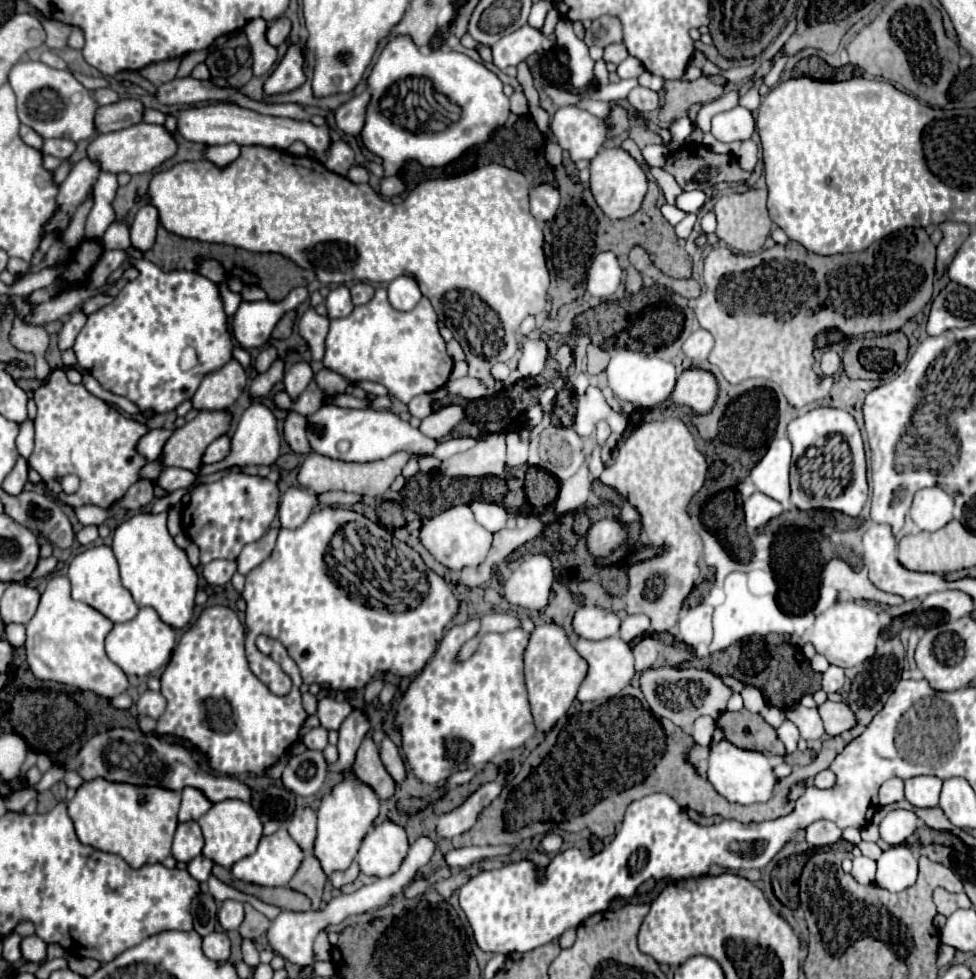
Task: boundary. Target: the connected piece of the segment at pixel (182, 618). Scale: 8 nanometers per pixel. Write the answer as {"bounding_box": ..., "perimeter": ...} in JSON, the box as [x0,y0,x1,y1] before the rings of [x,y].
{"bounding_box":[112,512,198,629],"perimeter":[[[162,512],[160,515],[136,513],[134,517],[126,519],[124,523],[120,523],[114,529],[112,551],[114,551],[114,555],[118,559],[118,565],[120,565],[122,585],[132,593],[136,605],[156,609],[156,613],[162,617],[164,623],[178,629],[178,627],[186,627],[190,623],[190,619],[192,619],[194,595],[196,595],[196,589],[198,589],[198,573],[192,569],[192,565],[188,563],[186,553],[174,543],[172,535],[168,533],[167,515],[168,512]]]}

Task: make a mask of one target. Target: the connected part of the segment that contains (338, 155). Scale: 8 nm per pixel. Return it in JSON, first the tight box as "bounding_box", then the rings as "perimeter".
{"bounding_box":[324,141,354,175],"perimeter":[[[334,141],[330,147],[330,157],[324,165],[334,173],[344,175],[354,165],[354,151],[344,141]]]}

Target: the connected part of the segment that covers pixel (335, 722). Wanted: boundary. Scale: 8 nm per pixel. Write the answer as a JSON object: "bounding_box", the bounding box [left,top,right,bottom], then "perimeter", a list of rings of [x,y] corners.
{"bounding_box":[318,697,350,729],"perimeter":[[[324,697],[318,701],[318,719],[324,729],[338,729],[340,723],[348,717],[350,713],[350,703],[348,701],[336,701],[330,697]]]}

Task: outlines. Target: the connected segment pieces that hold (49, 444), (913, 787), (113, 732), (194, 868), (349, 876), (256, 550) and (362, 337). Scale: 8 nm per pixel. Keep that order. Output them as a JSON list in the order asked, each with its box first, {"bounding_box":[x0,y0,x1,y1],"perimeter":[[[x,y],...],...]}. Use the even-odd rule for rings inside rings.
[{"bounding_box":[28,369,148,509],"perimeter":[[[54,369],[48,375],[48,379],[34,391],[34,401],[38,407],[34,419],[36,445],[28,465],[40,473],[46,487],[60,503],[68,507],[94,503],[108,509],[132,483],[138,481],[138,471],[146,461],[136,453],[136,443],[148,431],[146,425],[120,415],[118,409],[90,395],[84,385],[72,385],[66,379],[64,369]],[[70,473],[80,479],[80,489],[72,495],[62,489],[62,479]]]},{"bounding_box":[904,777,942,807],"perimeter":[[[912,777],[904,781],[906,799],[914,807],[936,807],[942,781],[938,777]]]},{"bounding_box":[76,729,252,801],"perimeter":[[[110,729],[104,733],[98,733],[88,741],[80,753],[76,755],[76,771],[84,781],[104,777],[108,781],[118,783],[132,783],[132,785],[158,785],[174,791],[182,791],[186,785],[196,787],[204,791],[204,795],[212,801],[224,801],[224,799],[242,799],[252,801],[252,789],[238,781],[236,777],[226,775],[210,775],[204,769],[198,767],[198,763],[190,757],[190,751],[176,743],[166,743],[164,739],[156,737],[154,733],[142,735],[134,733],[130,729]]]},{"bounding_box":[188,855,212,881],"perimeter":[[[198,855],[198,857],[194,857],[190,863],[188,863],[188,873],[196,879],[196,881],[206,881],[208,879],[208,875],[210,875],[210,871],[212,871],[212,861],[208,861],[206,857],[202,857],[202,855]]]},{"bounding_box":[330,863,360,889],"perimeter":[[[352,863],[350,865],[350,869],[346,869],[346,871],[340,871],[340,873],[332,873],[332,877],[330,877],[330,881],[332,881],[332,885],[336,887],[336,889],[340,889],[342,885],[348,885],[348,883],[352,883],[354,879],[356,879],[356,875],[360,873],[360,869],[358,869],[358,863]]]},{"bounding_box":[238,529,278,575],"perimeter":[[[268,529],[268,533],[264,537],[260,537],[258,541],[246,545],[242,549],[242,553],[238,555],[238,571],[242,575],[246,575],[248,571],[252,571],[256,565],[260,565],[274,549],[274,543],[276,543],[276,537],[278,537],[278,529]]]},{"bounding_box":[324,287,452,403],"perimeter":[[[384,287],[376,289],[372,301],[354,307],[346,319],[332,319],[326,341],[324,367],[356,381],[376,381],[388,387],[390,395],[408,403],[420,393],[430,393],[446,383],[452,371],[452,357],[438,329],[432,303],[422,297],[412,311],[396,311],[388,303]]]}]

